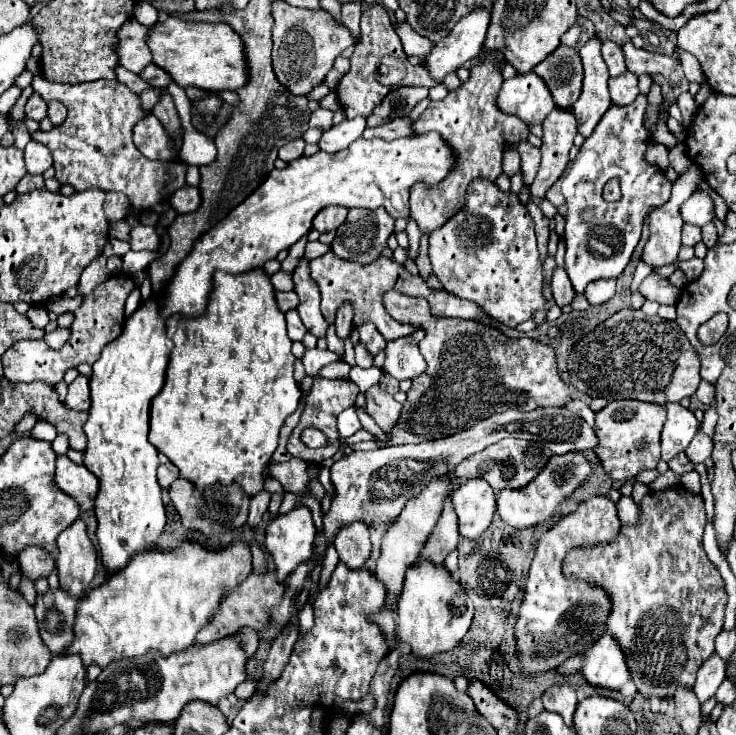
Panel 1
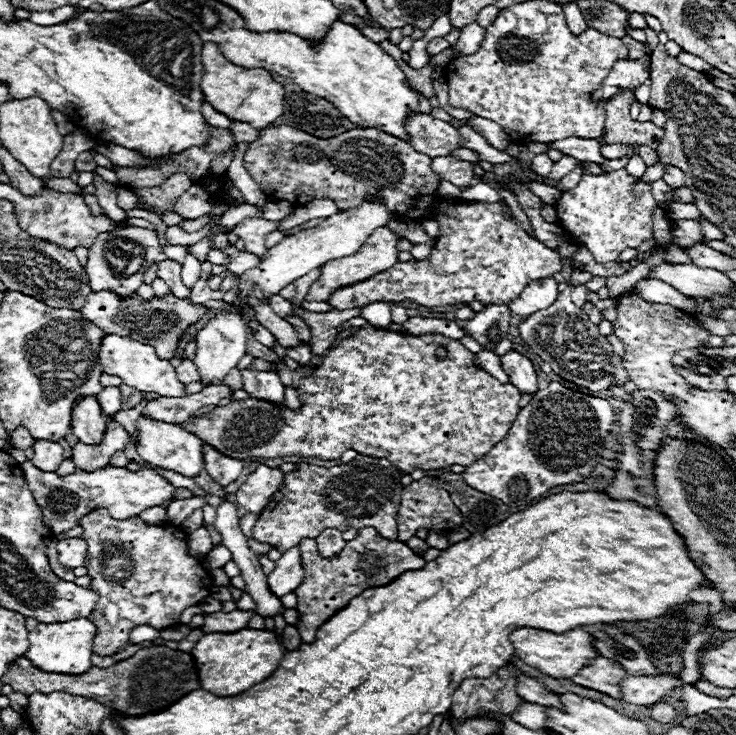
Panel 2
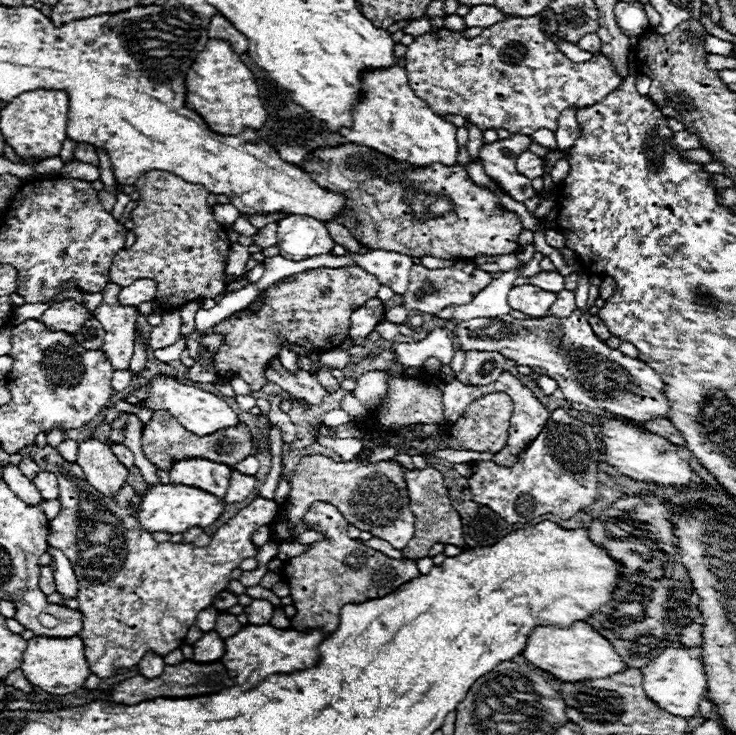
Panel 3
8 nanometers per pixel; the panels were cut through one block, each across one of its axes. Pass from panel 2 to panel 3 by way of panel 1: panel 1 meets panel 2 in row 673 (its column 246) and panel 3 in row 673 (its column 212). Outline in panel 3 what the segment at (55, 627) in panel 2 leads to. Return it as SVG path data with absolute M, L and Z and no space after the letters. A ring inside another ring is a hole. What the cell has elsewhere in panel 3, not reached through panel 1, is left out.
M34 636L34 638L30 638L20 670L24 672L28 682L32 682L32 686L38 686L40 690L44 690L48 694L78 692L84 686L86 678L92 674L88 660L84 656L84 642L80 636L70 636L70 638Z

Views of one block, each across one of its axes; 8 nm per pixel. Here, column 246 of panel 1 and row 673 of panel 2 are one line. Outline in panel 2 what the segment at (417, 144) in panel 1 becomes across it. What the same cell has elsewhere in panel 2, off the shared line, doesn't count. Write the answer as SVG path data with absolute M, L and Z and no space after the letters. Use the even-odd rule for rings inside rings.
M242 628L238 632L210 632L204 634L190 650L200 670L200 684L216 696L234 696L246 692L256 682L268 678L284 656L284 646L276 640L274 632Z

